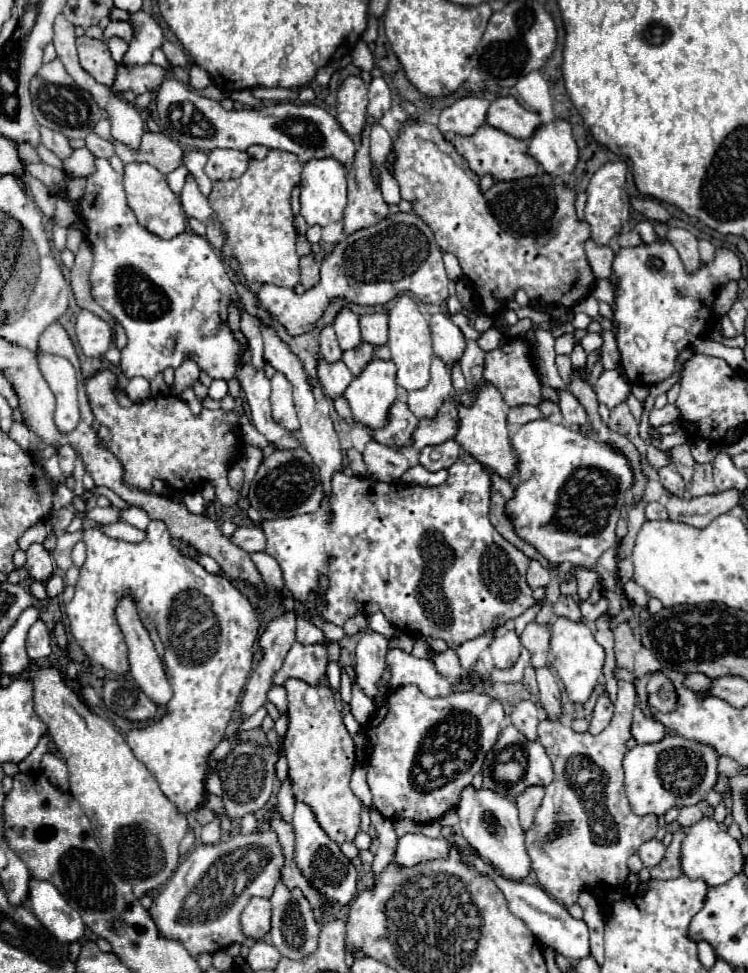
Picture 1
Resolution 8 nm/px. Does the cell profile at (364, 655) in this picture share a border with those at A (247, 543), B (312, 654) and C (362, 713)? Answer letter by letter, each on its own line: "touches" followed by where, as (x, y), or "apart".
A: apart
B: apart
C: touches (362, 690)

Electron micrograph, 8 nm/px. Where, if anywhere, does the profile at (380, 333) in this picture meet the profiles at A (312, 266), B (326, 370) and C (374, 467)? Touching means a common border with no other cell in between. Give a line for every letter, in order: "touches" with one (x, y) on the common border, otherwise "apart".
A: apart
B: apart
C: apart

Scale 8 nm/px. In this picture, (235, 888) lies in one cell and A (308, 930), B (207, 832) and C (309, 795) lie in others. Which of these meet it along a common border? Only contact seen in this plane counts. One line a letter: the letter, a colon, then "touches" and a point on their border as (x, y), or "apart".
A: touches (274, 887)
B: touches (210, 843)
C: apart

